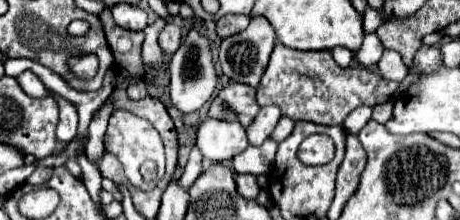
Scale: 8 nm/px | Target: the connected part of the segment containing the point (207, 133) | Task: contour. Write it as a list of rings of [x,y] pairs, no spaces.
[[[204,120],[196,132],[196,146],[204,158],[224,162],[246,150],[246,130],[236,122]]]

